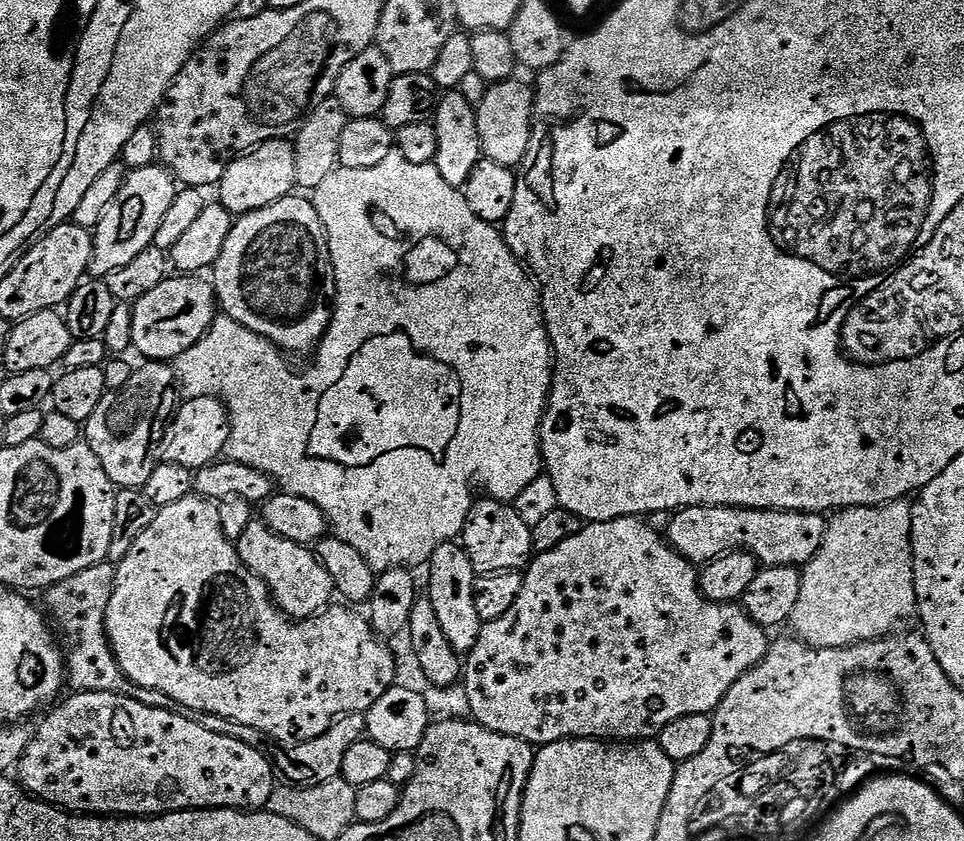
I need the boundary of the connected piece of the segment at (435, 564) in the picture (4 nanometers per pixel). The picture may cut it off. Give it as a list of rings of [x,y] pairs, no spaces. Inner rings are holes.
[[[449,542],[438,546],[426,565],[428,571],[428,592],[426,599],[434,606],[434,614],[438,614],[438,622],[450,638],[450,646],[461,654],[467,654],[474,646],[482,627],[478,618],[478,609],[474,607],[474,582],[477,578],[476,567],[464,553],[459,543]]]

